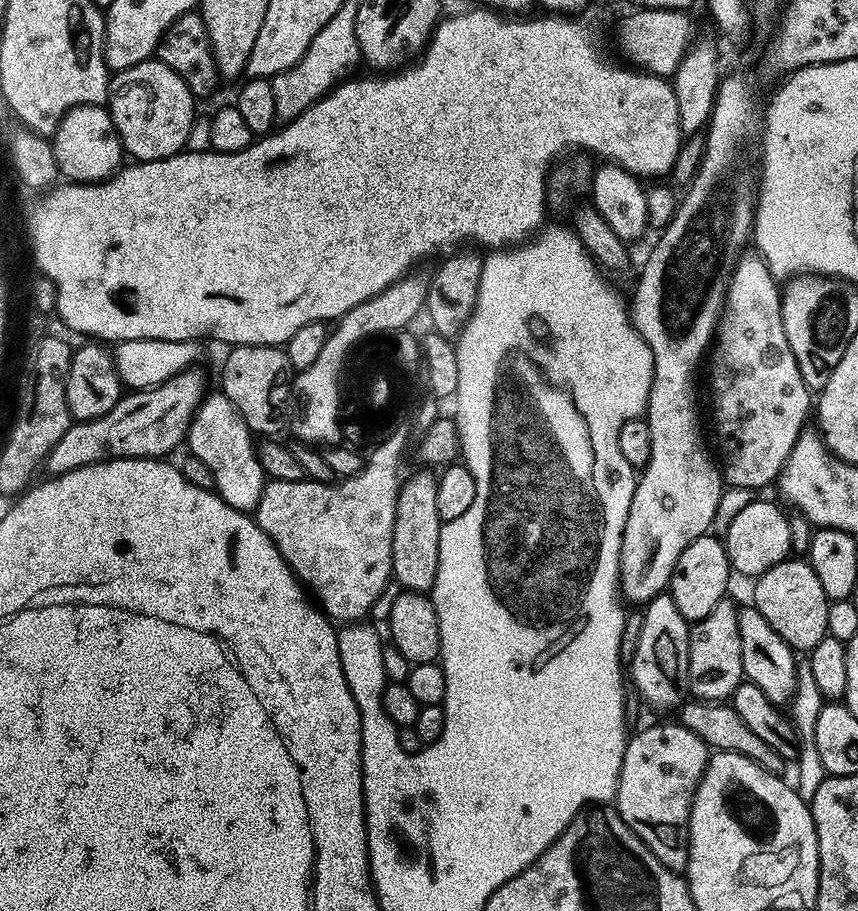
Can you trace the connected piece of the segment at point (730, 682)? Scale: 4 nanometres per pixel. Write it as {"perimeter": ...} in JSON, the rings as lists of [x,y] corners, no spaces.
{"perimeter":[[[725,598],[706,614],[706,618],[695,621],[688,634],[688,692],[697,700],[705,702],[724,702],[734,693],[745,679],[742,666],[742,638],[738,638],[738,604]]]}

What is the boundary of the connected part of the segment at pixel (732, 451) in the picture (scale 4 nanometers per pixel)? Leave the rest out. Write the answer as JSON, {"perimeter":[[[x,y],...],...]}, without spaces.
{"perimeter":[[[758,254],[751,255],[741,255],[735,261],[734,267],[726,281],[724,307],[720,313],[720,323],[716,326],[716,335],[710,349],[710,355],[706,360],[706,372],[708,368],[708,392],[712,395],[712,420],[716,423],[716,436],[720,439],[720,452],[724,455],[724,464],[722,460],[723,479],[734,487],[750,487],[763,490],[771,480],[773,483],[779,477],[790,450],[794,448],[794,442],[798,440],[800,433],[805,431],[806,424],[804,424],[804,419],[808,416],[808,407],[811,404],[813,407],[814,396],[806,386],[806,382],[798,370],[798,362],[794,358],[794,350],[790,350],[790,342],[786,342],[786,326],[782,326],[782,310],[780,309],[781,285],[766,266],[764,259]]]}

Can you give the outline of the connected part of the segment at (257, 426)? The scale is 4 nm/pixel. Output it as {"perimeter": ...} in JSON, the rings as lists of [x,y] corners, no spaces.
{"perimeter":[[[315,320],[314,322],[306,322],[306,326],[300,327],[296,333],[294,333],[294,338],[290,338],[286,345],[286,351],[288,351],[288,356],[284,353],[285,349],[283,347],[277,346],[275,344],[237,344],[235,347],[231,349],[232,352],[228,357],[224,360],[224,369],[220,372],[220,384],[219,387],[222,389],[223,394],[226,398],[230,398],[230,402],[234,402],[234,406],[240,411],[242,414],[242,418],[247,422],[248,428],[253,434],[260,438],[276,438],[279,437],[279,432],[289,427],[290,424],[290,415],[288,416],[288,404],[290,408],[290,401],[294,396],[294,388],[290,383],[290,372],[288,376],[288,360],[293,364],[293,369],[299,370],[305,368],[306,366],[310,366],[310,362],[314,362],[314,358],[318,358],[318,350],[322,350],[322,346],[326,346],[326,338],[328,337],[328,333],[330,331],[329,325],[322,320]]]}

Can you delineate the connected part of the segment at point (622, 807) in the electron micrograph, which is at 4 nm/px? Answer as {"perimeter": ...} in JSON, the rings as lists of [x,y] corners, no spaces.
{"perimeter":[[[679,722],[672,724],[652,724],[641,732],[636,732],[627,737],[622,758],[622,770],[618,774],[618,786],[614,797],[616,813],[630,826],[638,838],[672,872],[681,874],[688,870],[688,815],[692,809],[692,799],[700,785],[702,774],[708,765],[710,749],[698,734],[688,728],[683,728]]]}

